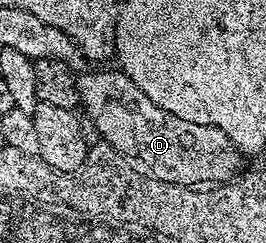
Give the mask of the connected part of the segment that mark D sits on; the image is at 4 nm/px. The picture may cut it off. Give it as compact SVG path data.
M98 68L95 74L77 75L78 100L81 109L86 109L85 117L88 122L90 117L91 124L98 129L97 137L101 141L116 148L116 152L120 152L125 158L137 164L151 178L159 178L177 186L206 188L211 184L221 184L238 177L243 169L244 155L230 143L224 132L220 132L220 128L192 120L180 120L180 116L172 112L164 112L164 108L152 104L152 100L148 100L148 96L144 96L144 92L140 92L136 84L132 84L130 77L121 68L102 69L106 68Z

